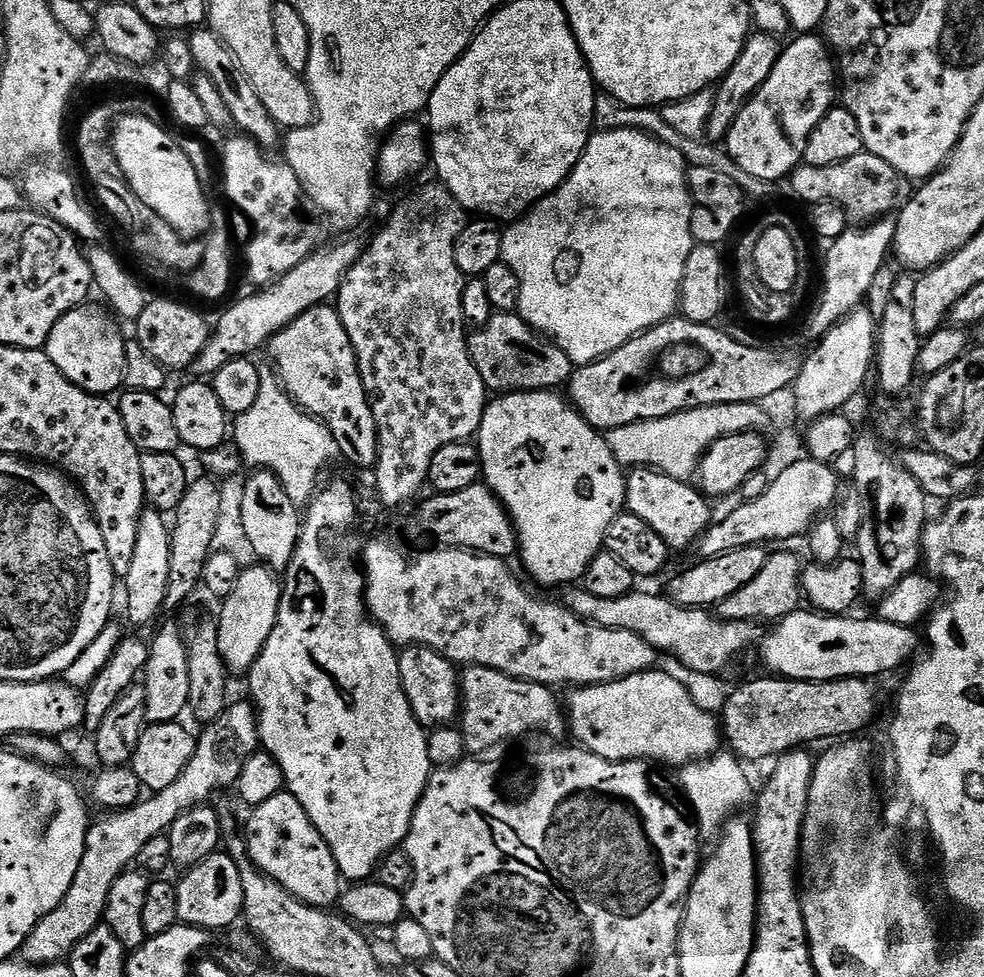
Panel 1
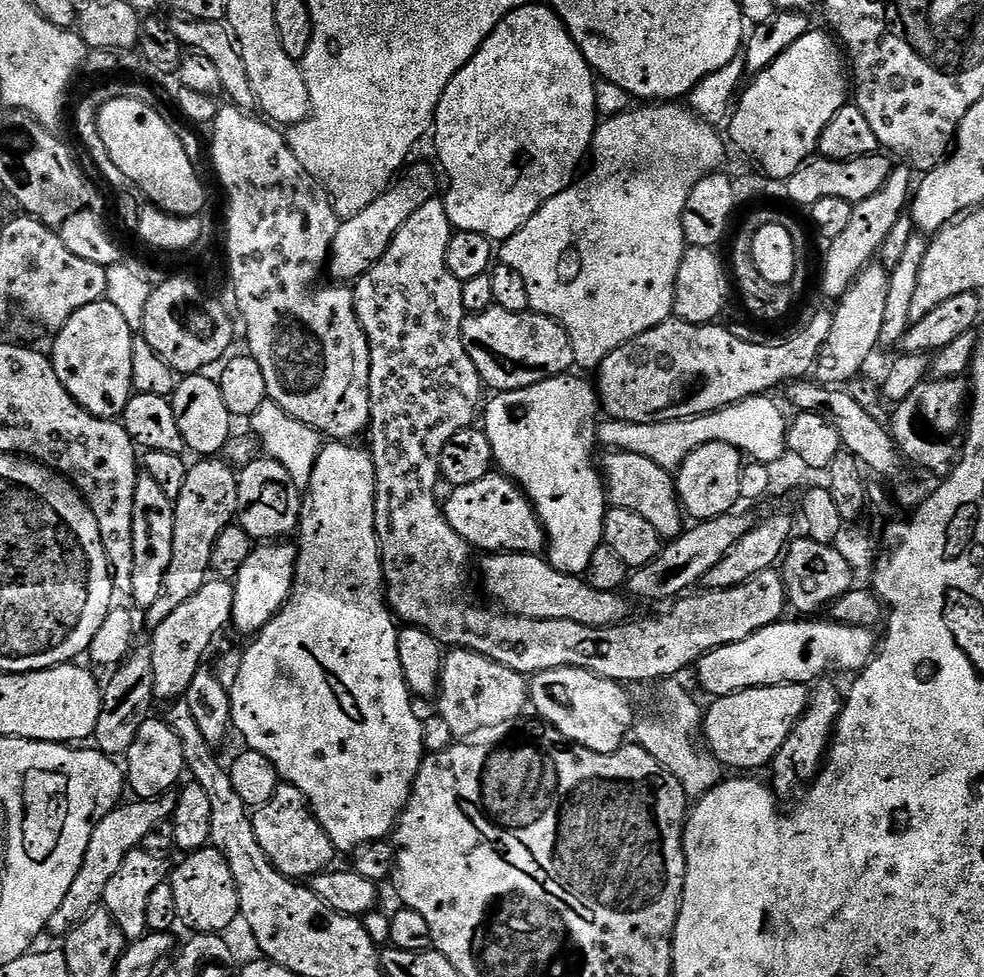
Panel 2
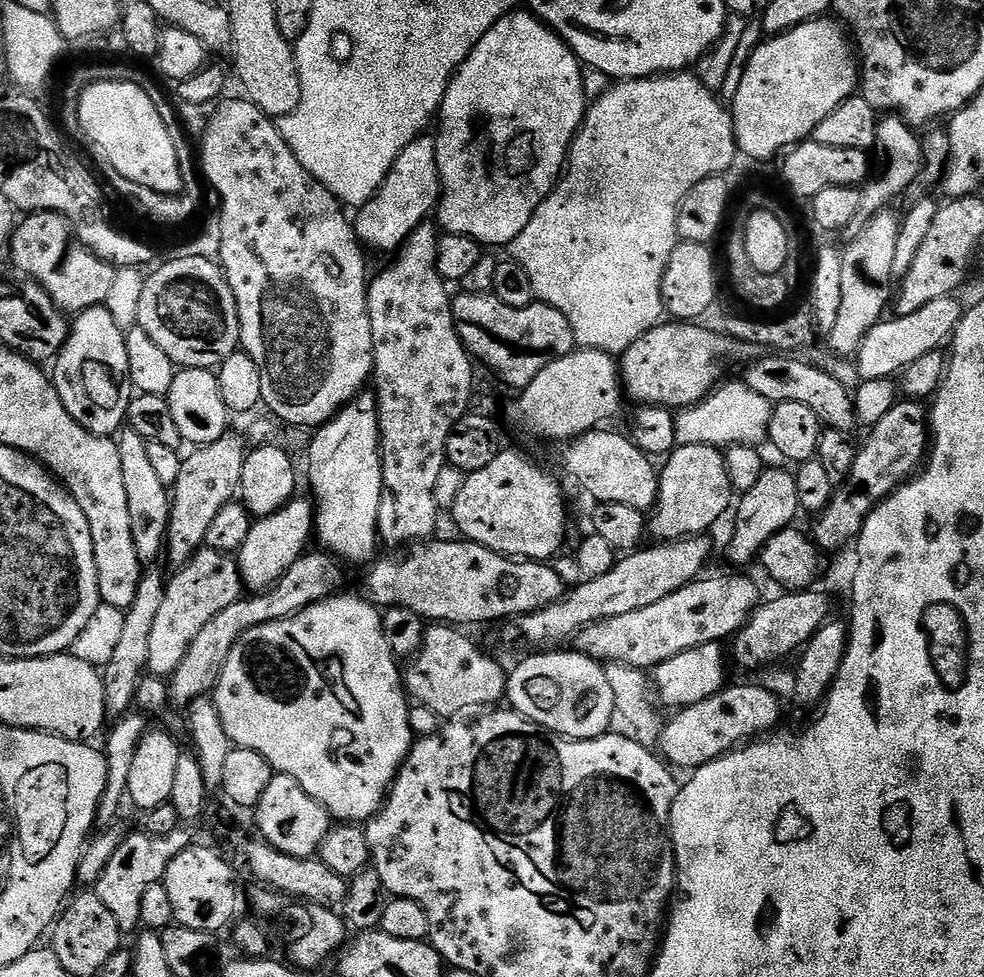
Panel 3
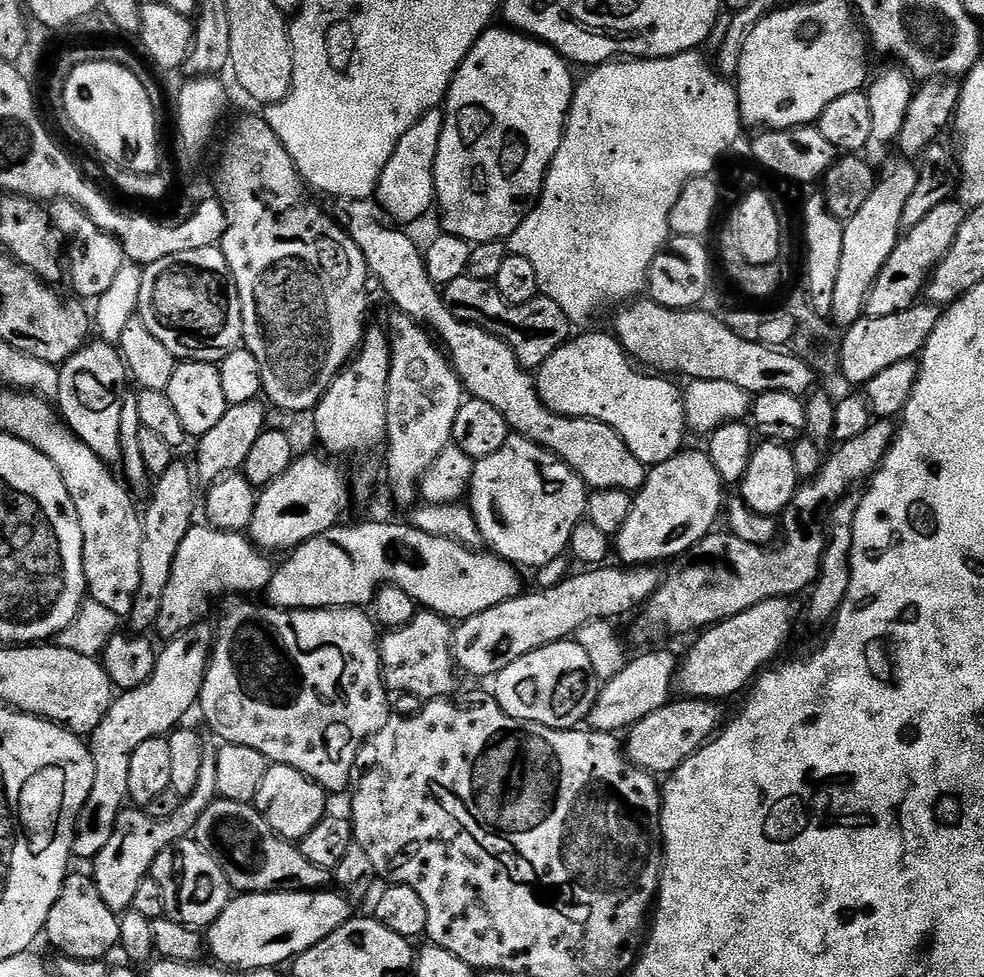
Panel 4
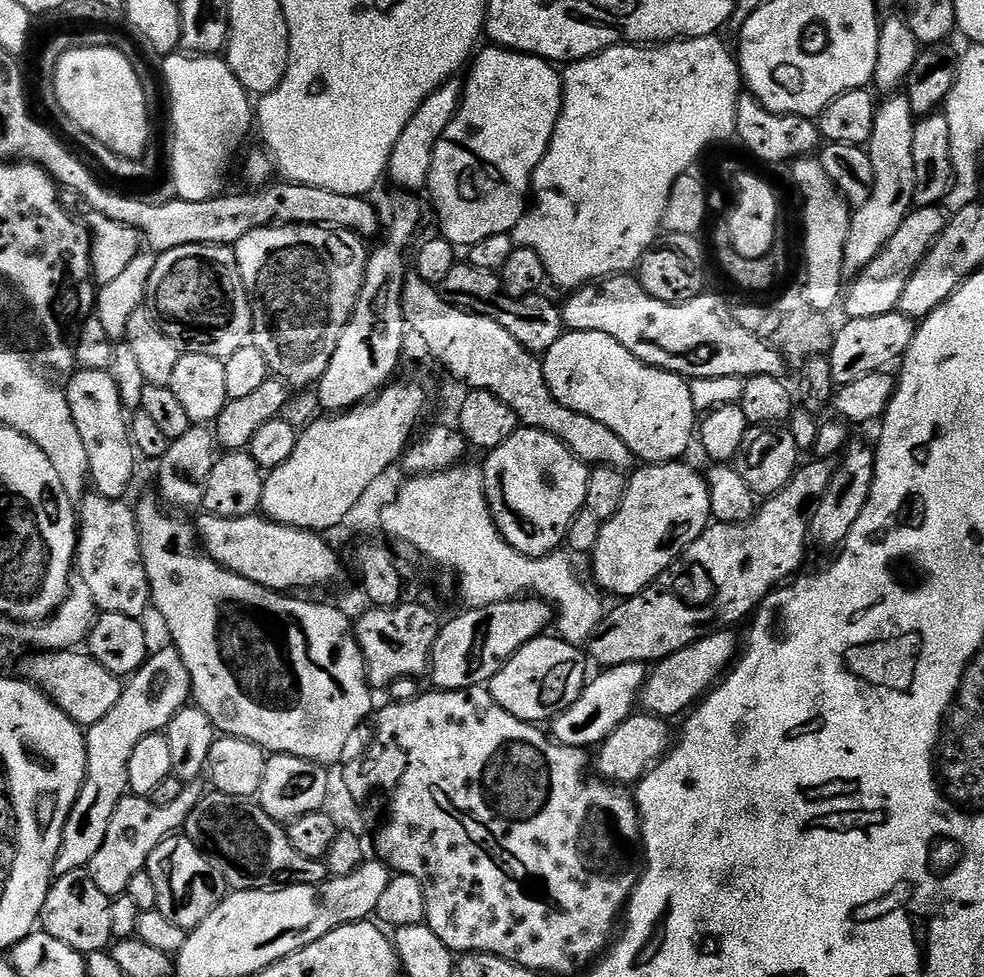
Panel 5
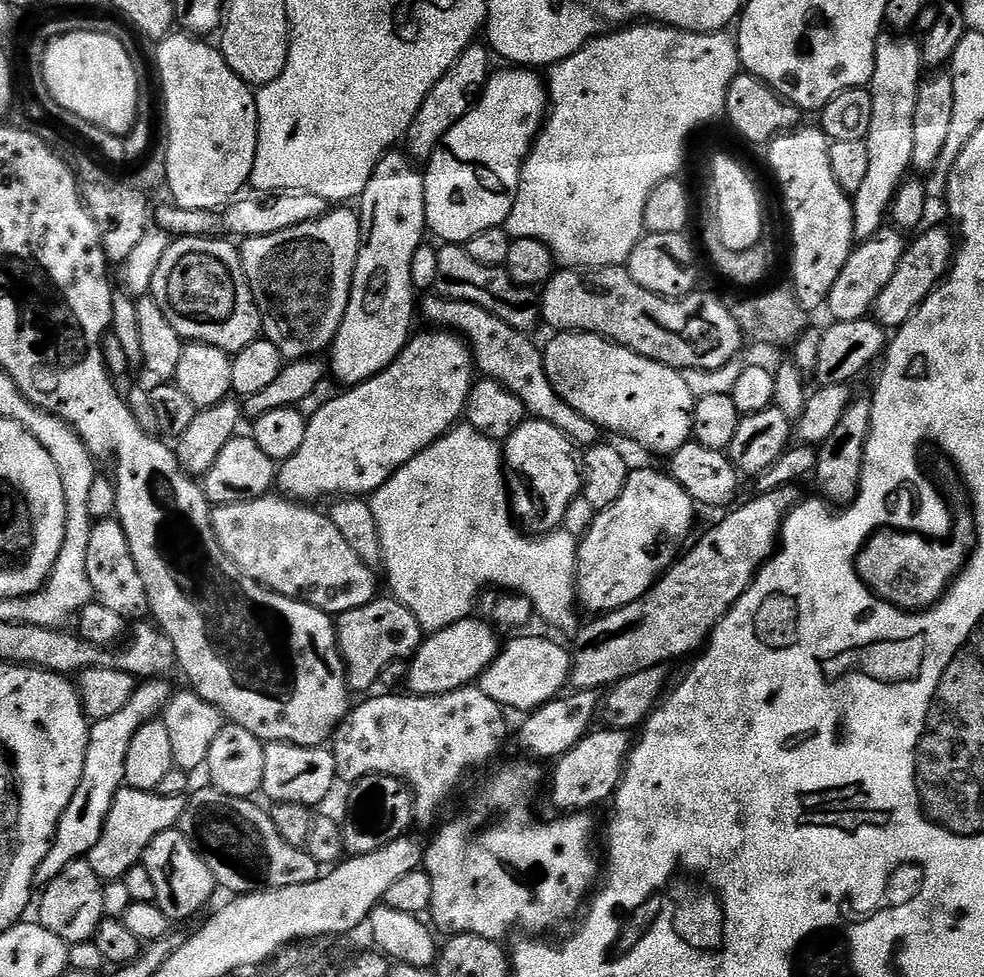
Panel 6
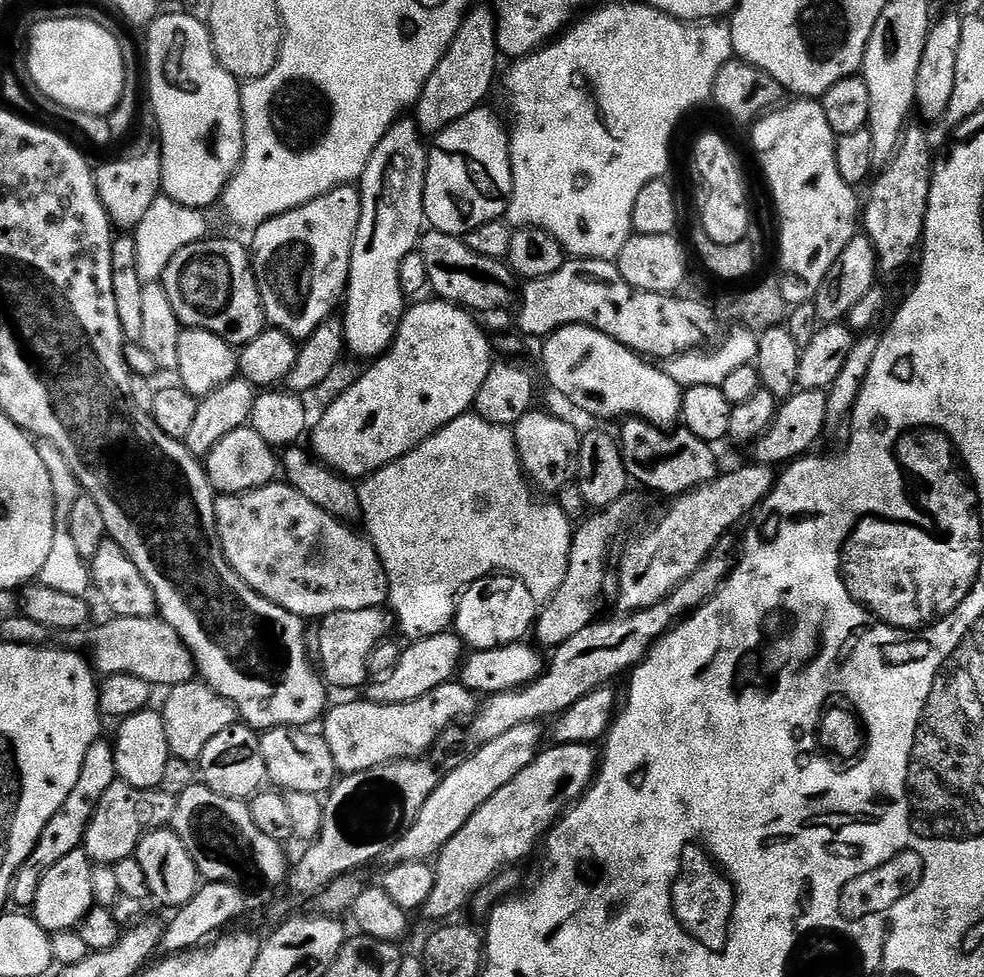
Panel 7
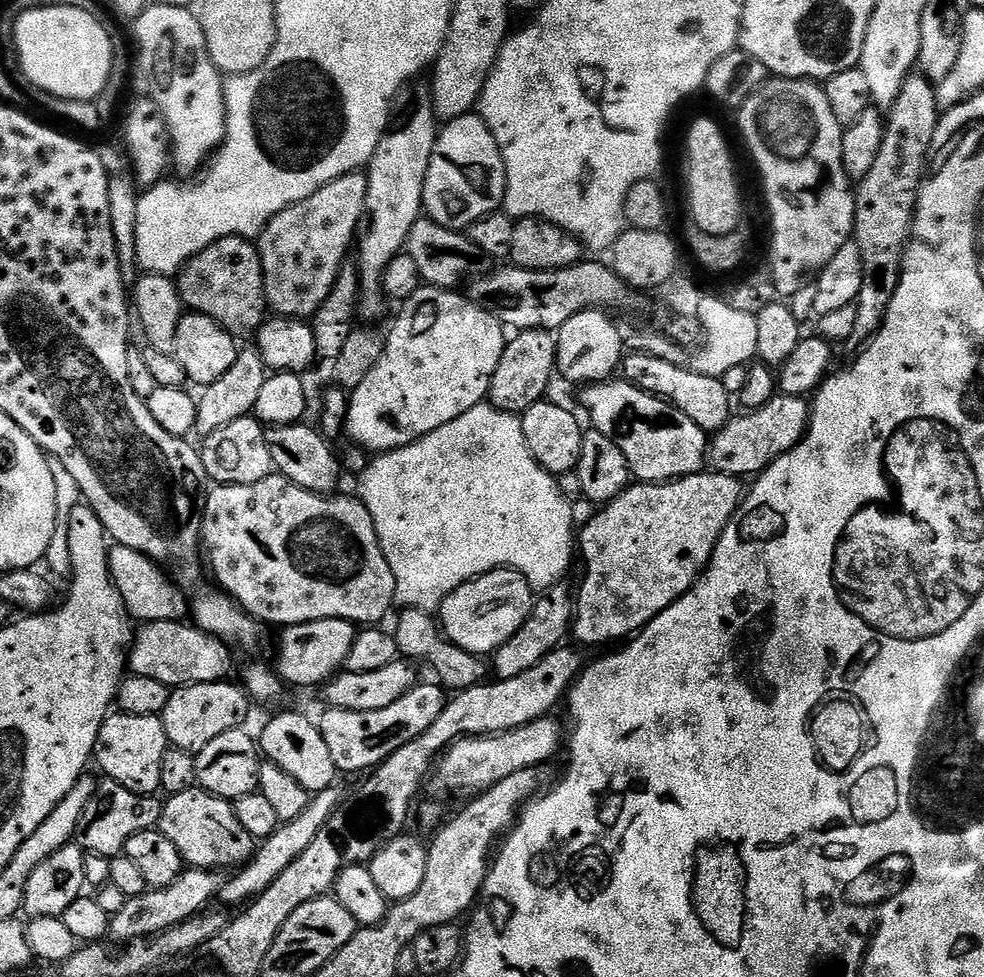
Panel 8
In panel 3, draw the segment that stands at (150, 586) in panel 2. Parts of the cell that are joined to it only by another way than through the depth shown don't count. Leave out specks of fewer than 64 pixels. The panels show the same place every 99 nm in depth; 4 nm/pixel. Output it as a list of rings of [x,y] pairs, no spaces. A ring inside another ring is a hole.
[[[125,427],[116,440],[118,458],[122,462],[122,479],[126,485],[126,504],[130,506],[130,530],[134,530],[134,550],[138,552],[141,565],[157,563],[156,555],[166,546],[168,523],[172,513],[172,497],[169,485],[163,484],[154,470],[146,446],[148,441],[133,428]]]

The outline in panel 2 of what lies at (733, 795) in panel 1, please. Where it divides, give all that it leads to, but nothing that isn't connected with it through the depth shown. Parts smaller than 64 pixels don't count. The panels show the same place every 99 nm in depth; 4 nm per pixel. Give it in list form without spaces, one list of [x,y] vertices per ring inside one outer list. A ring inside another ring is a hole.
[[[676,682],[661,683],[659,688],[664,695],[664,716],[644,716],[641,720],[639,717],[634,724],[635,743],[649,752],[670,774],[674,774],[674,778],[678,778],[688,791],[689,797],[699,798],[722,779],[722,766],[707,747],[701,746],[698,740],[696,745],[696,740],[692,737],[695,732],[697,735],[701,731],[702,708],[699,708],[695,698],[686,689],[679,688]]]

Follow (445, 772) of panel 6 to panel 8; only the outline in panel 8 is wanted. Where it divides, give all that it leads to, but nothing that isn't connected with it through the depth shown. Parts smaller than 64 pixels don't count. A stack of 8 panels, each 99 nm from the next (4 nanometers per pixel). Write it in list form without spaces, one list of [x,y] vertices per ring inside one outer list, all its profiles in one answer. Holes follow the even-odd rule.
[[[417,683],[406,694],[402,694],[398,702],[385,706],[382,710],[365,712],[347,712],[337,708],[324,710],[324,713],[318,716],[320,733],[322,738],[326,738],[326,746],[330,749],[330,758],[334,758],[337,773],[364,774],[375,769],[381,760],[394,754],[394,750],[406,746],[406,742],[418,738],[418,734],[422,734],[426,726],[432,725],[434,718],[442,714],[446,694],[437,683],[431,683]]]

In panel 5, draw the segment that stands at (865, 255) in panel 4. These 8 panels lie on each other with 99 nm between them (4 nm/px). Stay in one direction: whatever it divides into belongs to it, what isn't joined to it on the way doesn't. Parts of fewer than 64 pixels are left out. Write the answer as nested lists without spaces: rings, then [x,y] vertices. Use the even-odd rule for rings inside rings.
[[[892,94],[888,100],[876,110],[874,134],[868,139],[866,151],[872,157],[874,166],[874,184],[872,193],[861,208],[851,213],[852,221],[846,238],[846,254],[844,255],[844,275],[851,278],[858,275],[874,260],[894,238],[894,230],[902,226],[913,207],[912,191],[916,185],[914,170],[914,130],[916,120],[911,110],[907,95]]]

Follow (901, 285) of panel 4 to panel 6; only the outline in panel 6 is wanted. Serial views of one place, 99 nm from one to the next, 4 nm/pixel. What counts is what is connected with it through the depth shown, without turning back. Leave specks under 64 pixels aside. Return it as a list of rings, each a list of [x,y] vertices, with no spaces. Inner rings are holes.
[[[885,226],[875,232],[868,240],[861,240],[855,245],[846,262],[842,266],[842,274],[834,281],[830,290],[830,298],[826,302],[826,312],[836,322],[854,322],[863,320],[873,311],[878,294],[882,294],[890,278],[894,278],[894,270],[898,270],[898,262],[902,262],[902,254],[906,247],[905,233],[892,226]]]

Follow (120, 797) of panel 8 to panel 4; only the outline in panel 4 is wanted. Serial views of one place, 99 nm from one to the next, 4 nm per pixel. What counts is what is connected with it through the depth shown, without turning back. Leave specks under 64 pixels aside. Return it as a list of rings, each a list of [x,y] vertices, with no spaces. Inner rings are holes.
[[[205,743],[198,786],[189,796],[184,797],[182,806],[178,806],[178,810],[170,818],[150,818],[146,810],[136,806],[125,807],[121,812],[114,834],[110,834],[110,842],[106,842],[102,854],[98,854],[90,864],[92,881],[98,886],[98,894],[102,894],[102,902],[106,902],[112,912],[123,914],[131,909],[134,893],[144,880],[149,879],[158,854],[162,854],[162,850],[170,845],[191,837],[198,826],[198,818],[202,818],[202,810],[206,810],[206,806],[218,799],[216,750],[215,743]]]

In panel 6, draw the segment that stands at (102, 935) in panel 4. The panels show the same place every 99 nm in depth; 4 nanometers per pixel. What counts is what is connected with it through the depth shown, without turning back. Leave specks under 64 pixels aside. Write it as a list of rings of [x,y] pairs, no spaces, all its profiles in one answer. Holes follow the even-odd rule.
[[[87,859],[75,860],[54,878],[54,882],[43,885],[44,897],[40,900],[40,916],[38,923],[50,934],[58,934],[69,944],[81,944],[92,940],[96,935],[96,927],[106,918],[102,906],[102,894],[104,893],[105,881],[94,874],[94,866],[90,866]]]

